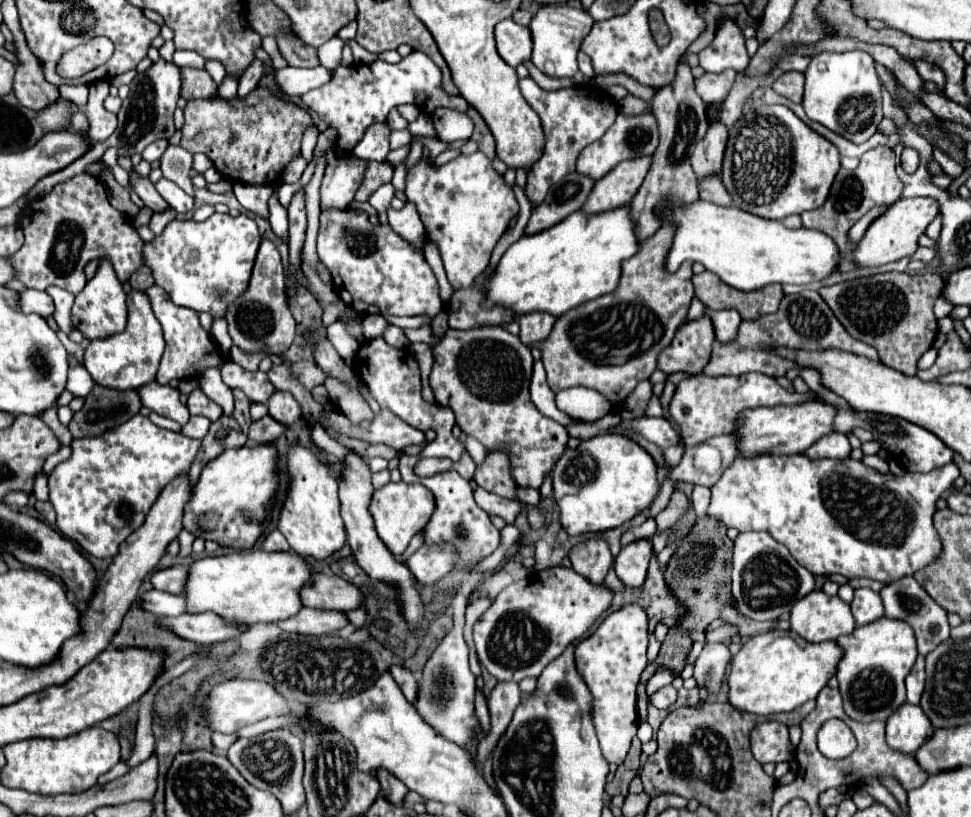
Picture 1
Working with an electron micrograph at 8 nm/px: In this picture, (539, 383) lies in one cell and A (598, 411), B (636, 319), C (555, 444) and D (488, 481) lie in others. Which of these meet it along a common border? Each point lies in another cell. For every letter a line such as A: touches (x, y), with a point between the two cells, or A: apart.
A: touches (563, 411)
B: touches (546, 377)
C: touches (535, 404)
D: apart

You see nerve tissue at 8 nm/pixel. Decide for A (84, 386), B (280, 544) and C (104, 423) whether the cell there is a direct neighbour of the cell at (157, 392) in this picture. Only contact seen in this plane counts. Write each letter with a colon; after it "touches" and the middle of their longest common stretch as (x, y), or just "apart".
A: apart
B: apart
C: touches (139, 397)

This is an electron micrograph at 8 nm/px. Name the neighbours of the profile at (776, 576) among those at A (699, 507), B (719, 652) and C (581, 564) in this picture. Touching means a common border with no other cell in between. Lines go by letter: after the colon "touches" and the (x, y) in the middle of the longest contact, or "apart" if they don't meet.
A: apart
B: apart
C: apart

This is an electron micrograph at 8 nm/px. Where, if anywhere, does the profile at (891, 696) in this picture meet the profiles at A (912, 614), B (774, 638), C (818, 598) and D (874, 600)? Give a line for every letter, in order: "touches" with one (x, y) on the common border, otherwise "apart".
A: touches (910, 625)
B: touches (843, 655)
C: touches (846, 634)
D: touches (871, 621)

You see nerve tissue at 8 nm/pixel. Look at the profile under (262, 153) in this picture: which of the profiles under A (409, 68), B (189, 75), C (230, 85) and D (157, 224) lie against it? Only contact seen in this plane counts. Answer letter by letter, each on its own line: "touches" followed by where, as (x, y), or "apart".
A: touches (306, 109)
B: touches (201, 98)
C: touches (224, 98)
D: apart

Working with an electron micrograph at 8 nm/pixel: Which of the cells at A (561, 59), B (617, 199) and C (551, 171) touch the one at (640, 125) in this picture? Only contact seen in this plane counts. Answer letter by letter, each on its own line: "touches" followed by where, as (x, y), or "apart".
A: apart
B: touches (620, 162)
C: touches (595, 141)

